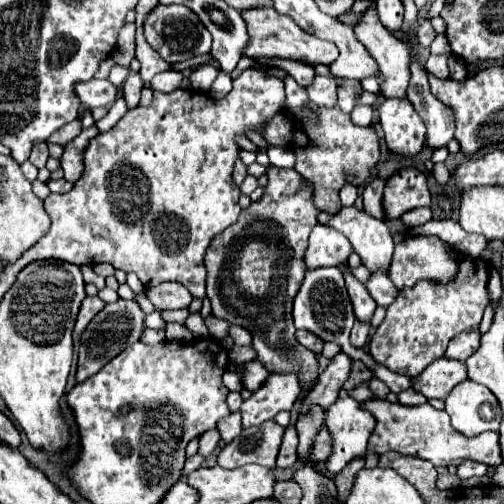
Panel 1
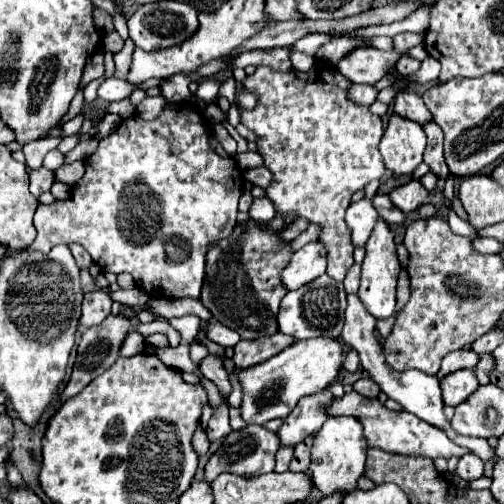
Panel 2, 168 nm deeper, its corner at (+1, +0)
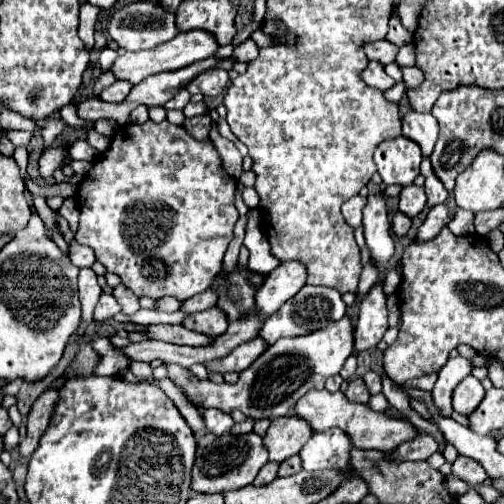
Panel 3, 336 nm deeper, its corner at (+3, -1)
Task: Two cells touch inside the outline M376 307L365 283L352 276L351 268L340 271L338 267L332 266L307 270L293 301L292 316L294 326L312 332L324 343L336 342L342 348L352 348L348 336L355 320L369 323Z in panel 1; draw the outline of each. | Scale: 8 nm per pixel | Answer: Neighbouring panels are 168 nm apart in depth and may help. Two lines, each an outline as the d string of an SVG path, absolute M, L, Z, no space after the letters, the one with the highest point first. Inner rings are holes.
M335 266L307 270L293 301L292 316L294 326L312 332L324 343L336 342L342 348L352 348L348 336L354 325L355 316L343 271Z
M351 268L345 269L343 273L345 286L353 306L355 320L369 323L376 310L376 302L374 302L372 296L368 294L365 283L356 280L356 278L352 276Z

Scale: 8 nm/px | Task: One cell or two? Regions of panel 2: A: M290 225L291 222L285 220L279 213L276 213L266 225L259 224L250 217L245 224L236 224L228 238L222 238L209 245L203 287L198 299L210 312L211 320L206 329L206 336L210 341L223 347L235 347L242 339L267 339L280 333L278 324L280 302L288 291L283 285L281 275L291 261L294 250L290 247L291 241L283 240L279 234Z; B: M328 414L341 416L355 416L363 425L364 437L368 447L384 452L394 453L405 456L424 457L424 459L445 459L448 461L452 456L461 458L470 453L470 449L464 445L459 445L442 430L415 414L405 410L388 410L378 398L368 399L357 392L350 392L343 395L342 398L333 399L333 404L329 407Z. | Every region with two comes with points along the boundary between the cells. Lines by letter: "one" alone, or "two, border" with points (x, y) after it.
A: two, border (211, 320), (217, 320), (233, 328), (241, 339)
B: one

